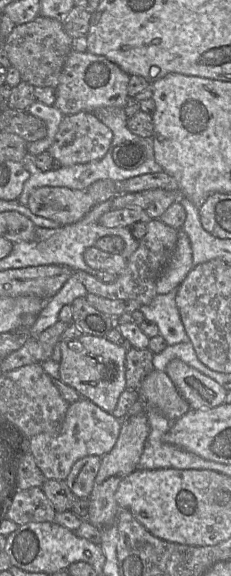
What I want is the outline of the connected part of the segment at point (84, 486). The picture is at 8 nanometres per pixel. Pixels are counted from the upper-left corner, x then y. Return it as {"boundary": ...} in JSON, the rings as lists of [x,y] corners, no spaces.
{"boundary":[[[91,455],[77,460],[72,466],[65,482],[79,498],[88,498],[101,464],[101,457]]]}

